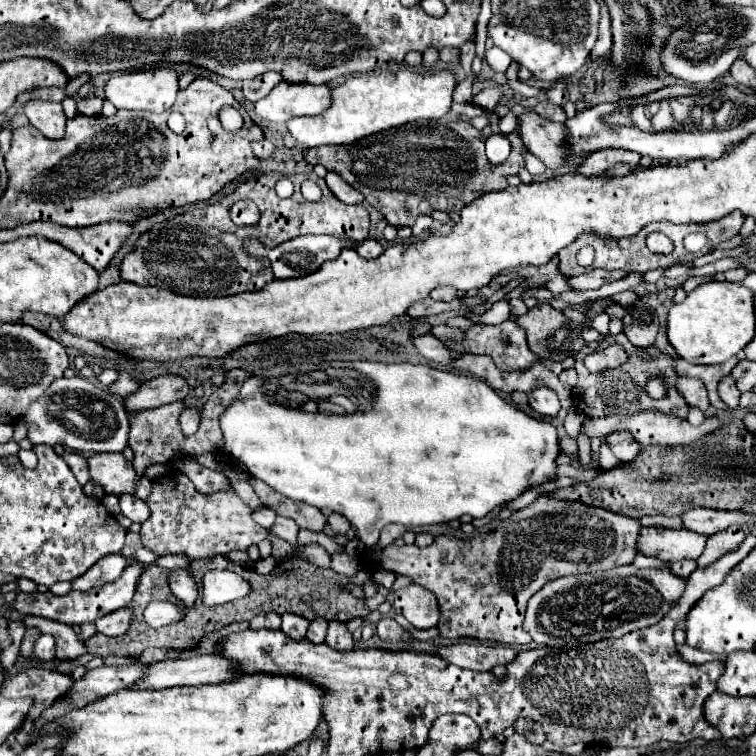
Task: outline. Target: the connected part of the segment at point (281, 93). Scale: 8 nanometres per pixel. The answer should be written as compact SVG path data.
M280 81L264 99L256 101L256 113L266 121L288 121L302 115L318 115L330 105L330 85L296 85Z

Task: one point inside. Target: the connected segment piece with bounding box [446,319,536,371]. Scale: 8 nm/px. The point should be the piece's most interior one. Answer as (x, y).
(506, 343)

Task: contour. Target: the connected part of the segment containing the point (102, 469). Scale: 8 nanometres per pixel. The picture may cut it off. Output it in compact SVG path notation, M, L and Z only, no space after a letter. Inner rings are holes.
M96 453L86 459L90 479L98 483L106 493L124 495L136 491L138 475L132 463L122 453Z

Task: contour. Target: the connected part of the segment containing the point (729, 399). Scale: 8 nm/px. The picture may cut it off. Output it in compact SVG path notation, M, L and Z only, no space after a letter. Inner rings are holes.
M730 375L720 381L720 385L718 385L718 395L720 395L720 399L722 399L728 407L732 407L732 409L738 407L740 391L738 391L738 387L736 387L736 383L734 383L734 379L732 379Z

